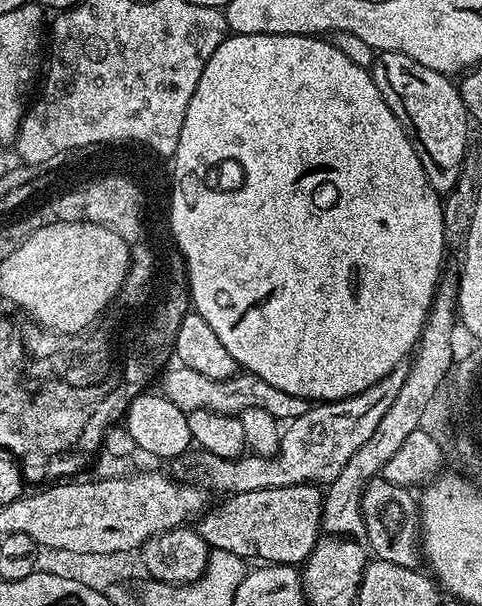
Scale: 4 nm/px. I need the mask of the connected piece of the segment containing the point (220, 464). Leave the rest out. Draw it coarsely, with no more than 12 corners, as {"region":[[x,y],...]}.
{"region":[[399,366],[285,425],[273,456],[191,450],[181,479],[221,494],[325,486],[396,402]]}

